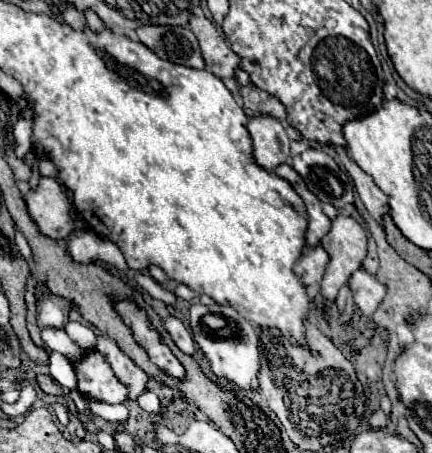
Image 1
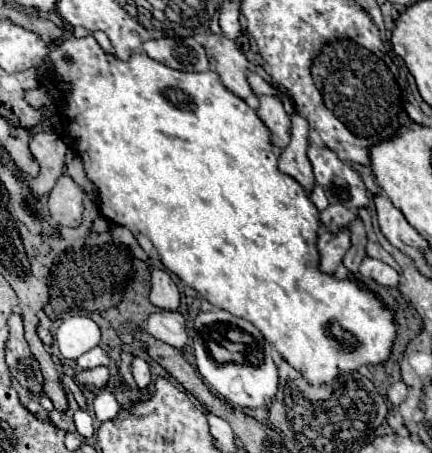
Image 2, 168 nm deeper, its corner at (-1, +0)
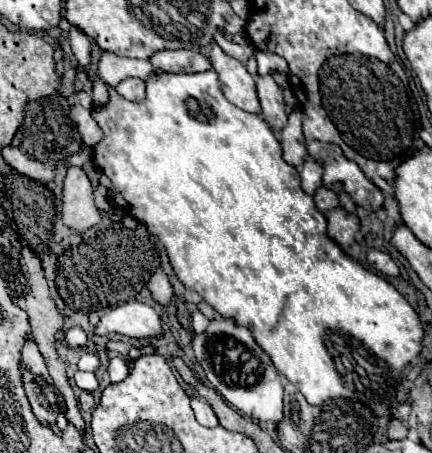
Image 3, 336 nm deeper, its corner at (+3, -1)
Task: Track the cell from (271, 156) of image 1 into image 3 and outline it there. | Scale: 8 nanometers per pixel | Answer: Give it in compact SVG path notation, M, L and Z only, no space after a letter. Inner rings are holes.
M257 75L257 95L259 103L263 107L263 117L269 123L273 131L281 131L287 123L287 113L285 113L285 101L283 101L283 89L275 83L273 75Z

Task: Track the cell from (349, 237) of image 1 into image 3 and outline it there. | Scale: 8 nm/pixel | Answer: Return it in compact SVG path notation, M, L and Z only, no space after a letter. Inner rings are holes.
M321 185L321 187L319 187L315 193L313 193L313 199L315 199L315 205L317 205L317 209L319 209L319 211L323 211L323 213L339 205L337 193L335 193L333 189L325 187L325 185Z

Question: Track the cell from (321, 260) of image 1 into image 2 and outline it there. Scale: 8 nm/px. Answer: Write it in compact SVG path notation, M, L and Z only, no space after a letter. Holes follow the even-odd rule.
M341 230L337 234L321 232L317 238L317 250L319 250L319 266L321 272L333 274L337 266L341 264L345 252L349 250L349 230Z

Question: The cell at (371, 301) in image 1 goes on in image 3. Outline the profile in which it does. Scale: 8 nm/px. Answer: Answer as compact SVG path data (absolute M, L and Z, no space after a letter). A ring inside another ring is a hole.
M371 249L371 251L369 251L367 263L369 263L373 269L377 269L379 273L383 273L383 275L389 275L389 277L397 277L397 275L399 275L399 267L395 265L395 261L393 261L387 253L383 253L383 251L379 251L379 249Z

